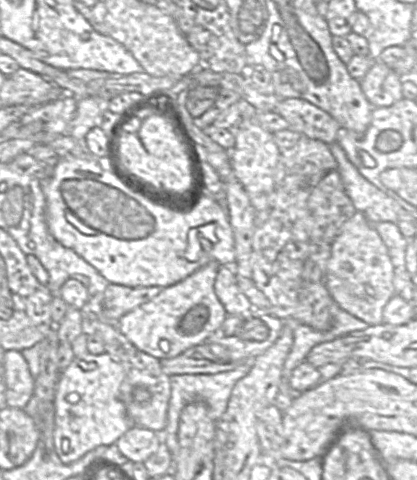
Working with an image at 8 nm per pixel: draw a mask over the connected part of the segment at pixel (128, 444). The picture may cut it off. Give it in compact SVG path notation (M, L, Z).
M133 426L115 444L129 461L144 463L157 452L161 442L161 434L140 426Z

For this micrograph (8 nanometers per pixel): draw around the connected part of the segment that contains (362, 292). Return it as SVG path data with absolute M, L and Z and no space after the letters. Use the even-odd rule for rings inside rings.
M359 211L339 230L326 265L325 285L333 300L369 326L383 324L383 309L395 295L393 266L388 249L374 225Z

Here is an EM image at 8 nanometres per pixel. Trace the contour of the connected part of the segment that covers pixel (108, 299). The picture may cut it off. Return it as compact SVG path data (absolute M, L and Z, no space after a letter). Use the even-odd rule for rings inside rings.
M110 283L102 295L103 317L116 323L126 313L159 295L164 288L131 288Z

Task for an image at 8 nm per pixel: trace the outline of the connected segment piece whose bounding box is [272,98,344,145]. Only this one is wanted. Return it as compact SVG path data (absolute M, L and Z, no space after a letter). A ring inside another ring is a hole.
M300 98L281 100L273 109L289 123L289 129L330 145L344 128L329 113Z

